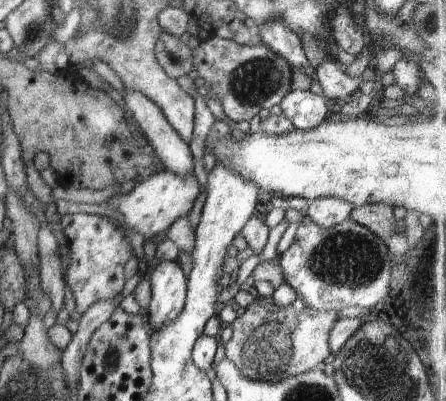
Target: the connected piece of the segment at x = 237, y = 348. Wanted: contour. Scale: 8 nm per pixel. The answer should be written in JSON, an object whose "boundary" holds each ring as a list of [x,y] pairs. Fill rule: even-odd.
{"boundary":[[[254,300],[247,306],[245,313],[230,324],[233,334],[224,344],[225,354],[233,360],[243,376],[275,384],[323,363],[331,354],[329,331],[336,320],[339,320],[337,310],[318,311],[305,306],[297,312],[292,306],[279,308],[272,300]]]}

